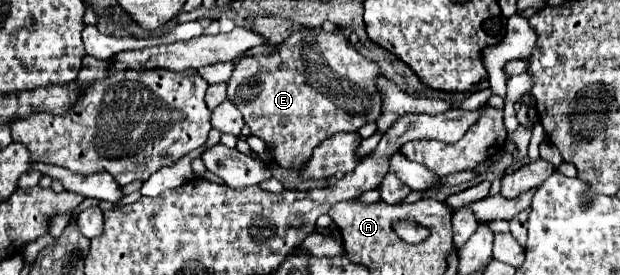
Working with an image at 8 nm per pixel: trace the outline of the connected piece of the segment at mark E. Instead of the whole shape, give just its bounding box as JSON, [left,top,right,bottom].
[228,28,382,168]

